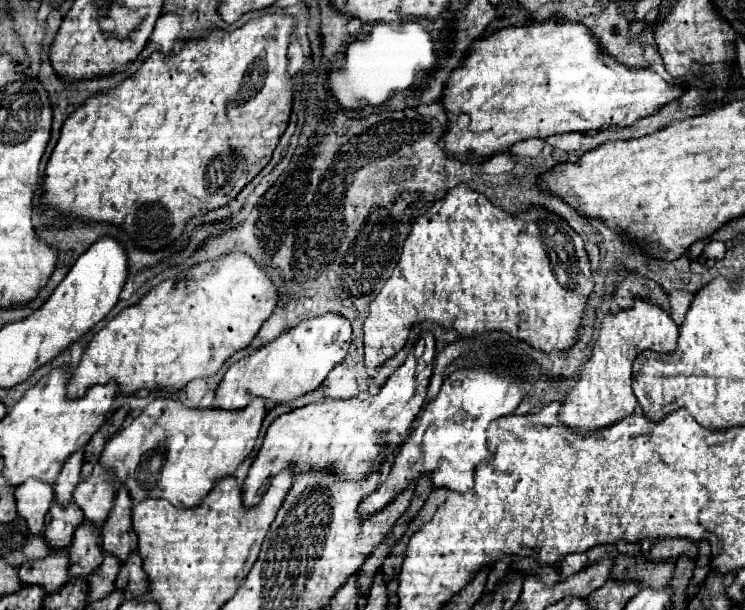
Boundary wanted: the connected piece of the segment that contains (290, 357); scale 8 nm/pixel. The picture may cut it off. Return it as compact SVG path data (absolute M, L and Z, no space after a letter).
M326 312L302 320L298 326L286 330L276 340L260 346L250 356L232 364L216 388L216 408L244 408L254 396L272 400L274 404L298 398L314 388L318 388L328 372L344 360L352 342L352 328L348 318L340 314Z

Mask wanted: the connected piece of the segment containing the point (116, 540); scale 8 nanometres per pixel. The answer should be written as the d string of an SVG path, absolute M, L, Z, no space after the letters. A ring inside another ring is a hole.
M124 486L118 488L114 508L110 510L110 516L102 524L100 534L100 546L118 556L122 562L128 558L132 550L136 550L136 534L132 530L130 514L132 514L132 498Z

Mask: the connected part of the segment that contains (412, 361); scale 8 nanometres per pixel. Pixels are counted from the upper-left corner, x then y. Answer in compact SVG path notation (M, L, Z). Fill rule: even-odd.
M426 330L410 348L406 362L394 370L394 374L380 386L378 394L348 400L322 398L278 416L270 424L264 444L244 480L244 504L248 508L258 504L260 496L270 486L270 478L288 464L296 464L296 472L304 472L306 468L334 468L334 472L340 472L342 476L358 478L368 472L372 464L370 460L388 462L388 454L394 454L406 440L414 418L426 402L426 390L434 370L434 354L436 340L434 334Z

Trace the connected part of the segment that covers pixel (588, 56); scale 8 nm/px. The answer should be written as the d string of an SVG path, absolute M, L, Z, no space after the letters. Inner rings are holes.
M526 22L520 26L508 26L494 34L480 38L472 44L468 58L458 66L446 84L442 104L448 112L448 130L444 150L446 154L478 154L492 156L508 150L512 144L526 138L548 138L562 132L588 132L608 126L630 126L638 118L658 112L664 104L680 98L686 92L680 84L668 84L654 68L630 68L610 56L598 46L596 36L576 22ZM460 118L466 118L462 130Z

